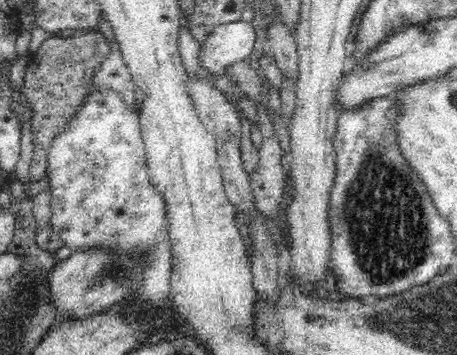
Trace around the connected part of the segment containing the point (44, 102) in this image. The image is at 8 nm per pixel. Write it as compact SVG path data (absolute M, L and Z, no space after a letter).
M94 31L72 39L47 38L42 41L38 50L30 55L23 80L26 87L24 96L32 108L30 124L32 124L34 161L32 169L29 170L31 181L38 181L46 176L46 157L52 140L79 109L86 92L90 90L94 74L110 51L112 47L108 44L108 39L100 31Z

